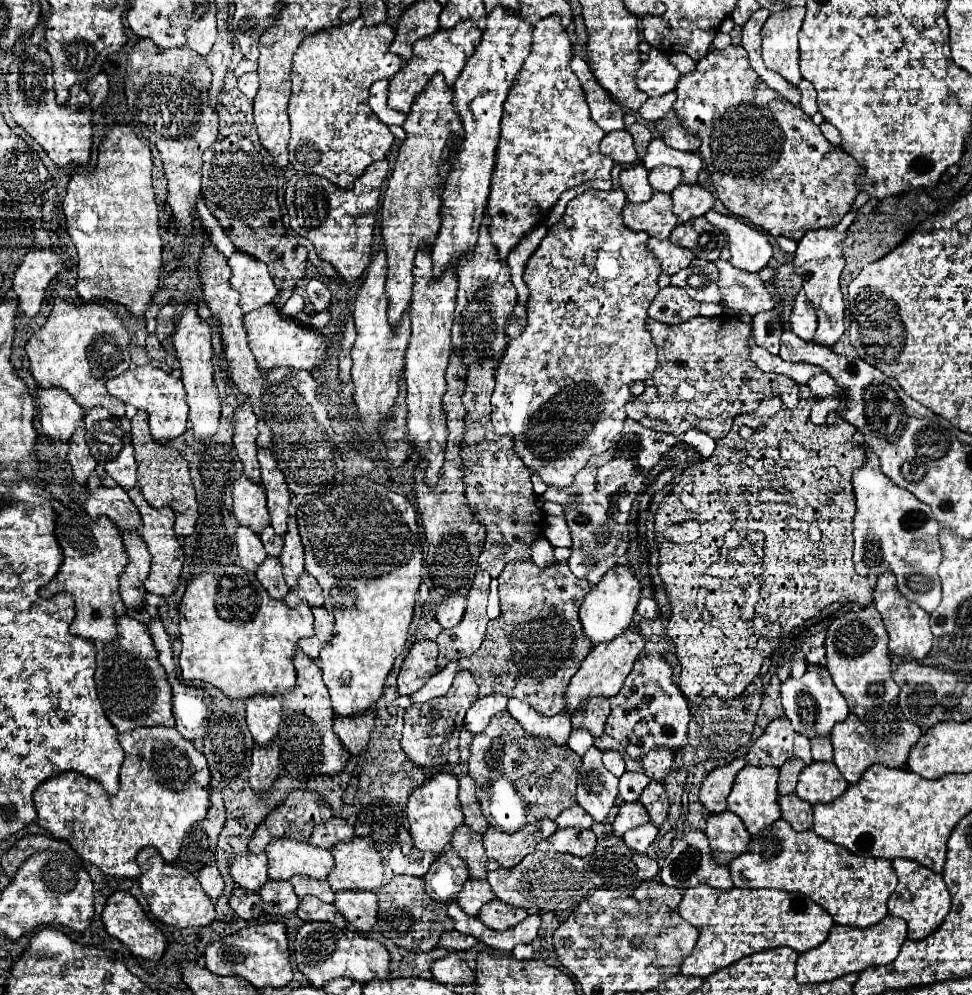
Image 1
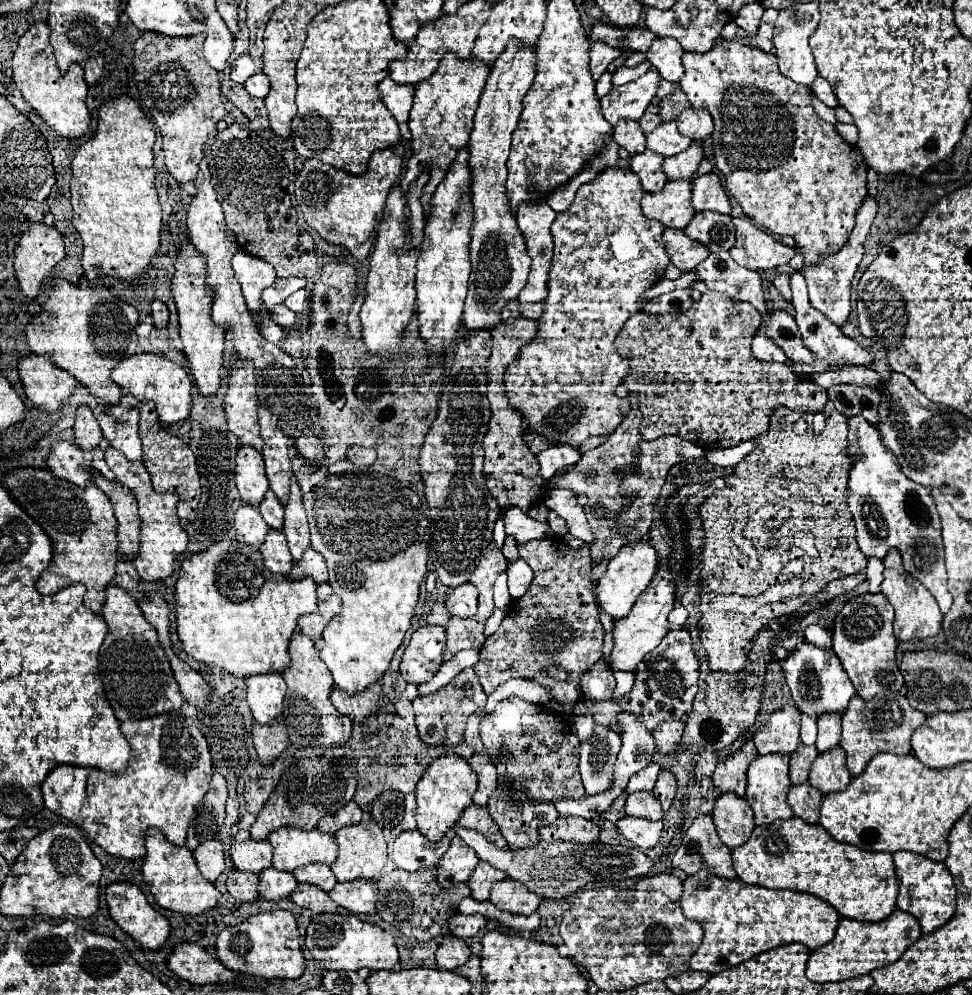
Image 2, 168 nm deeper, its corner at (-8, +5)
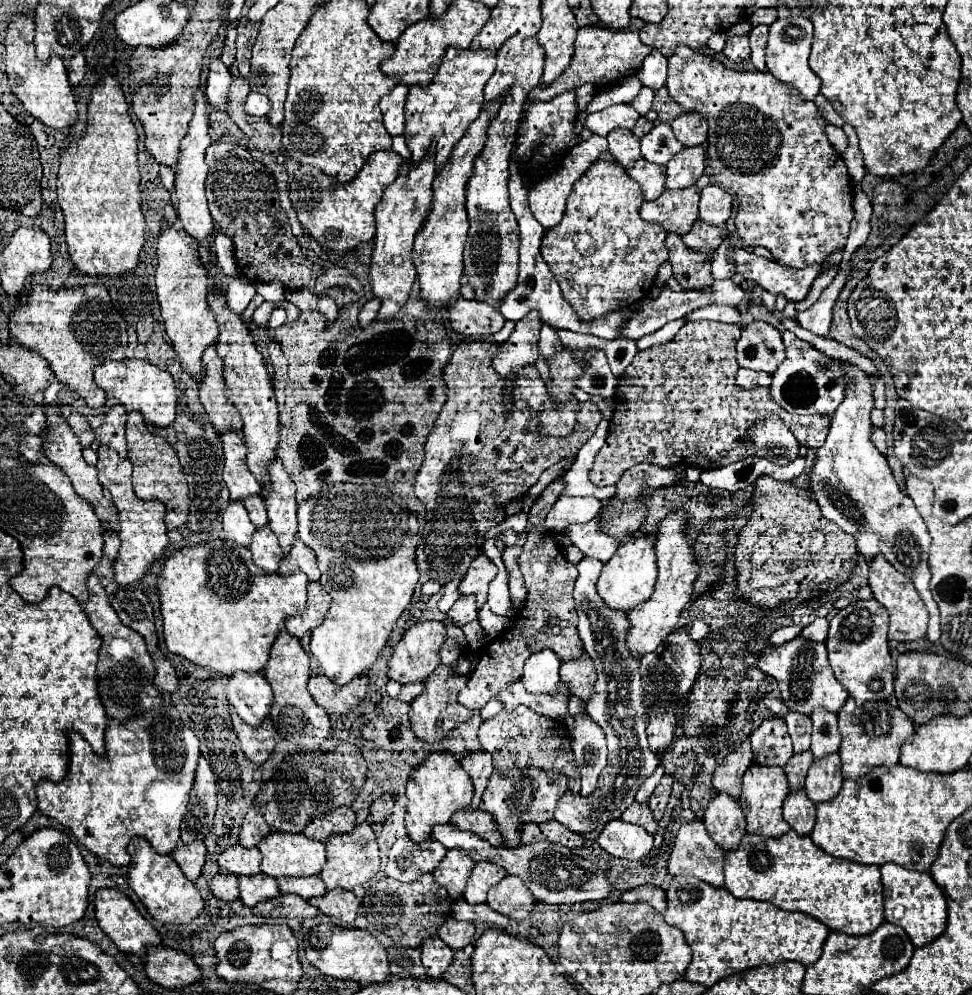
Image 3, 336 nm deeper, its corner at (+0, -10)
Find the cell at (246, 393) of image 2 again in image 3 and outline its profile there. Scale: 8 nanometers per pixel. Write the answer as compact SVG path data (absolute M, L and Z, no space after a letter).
M210 345L204 355L202 355L202 369L204 369L204 375L202 379L198 381L198 395L200 395L200 403L204 405L208 417L210 417L210 423L216 427L218 433L224 433L228 429L236 429L238 435L242 435L240 431L240 413L232 407L232 403L226 401L226 395L224 395L224 379L222 379L222 359L218 357L216 353L216 345Z

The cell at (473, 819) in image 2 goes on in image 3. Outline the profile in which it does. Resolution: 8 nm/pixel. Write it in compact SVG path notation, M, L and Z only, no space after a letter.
M470 807L458 809L452 815L450 823L464 829L464 831L472 831L472 833L488 839L490 845L494 845L494 847L500 847L504 841L500 831L498 831L498 823L494 821L494 817L482 809L470 809Z

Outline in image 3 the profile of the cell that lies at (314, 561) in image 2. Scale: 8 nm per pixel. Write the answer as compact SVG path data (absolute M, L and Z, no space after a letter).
M300 539L294 541L290 553L284 555L284 559L280 561L278 573L288 575L288 573L292 573L294 569L304 571L310 581L318 581L318 579L320 579L320 571L318 571L318 565L316 565L316 555L314 555L312 549L310 549L308 545L304 545Z

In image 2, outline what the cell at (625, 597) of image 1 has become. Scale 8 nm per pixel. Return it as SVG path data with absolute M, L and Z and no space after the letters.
M636 542L636 544L628 544L624 546L618 556L614 556L610 562L608 562L608 572L604 578L598 580L596 584L596 598L598 598L598 604L604 612L608 612L614 620L620 620L620 618L626 618L630 608L634 606L636 598L648 588L648 584L652 582L654 574L656 574L656 564L658 564L658 558L656 558L656 552L654 548L648 544L648 542Z

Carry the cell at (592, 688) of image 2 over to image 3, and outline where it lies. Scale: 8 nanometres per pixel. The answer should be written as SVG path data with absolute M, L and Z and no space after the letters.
M584 653L576 661L566 661L560 665L560 677L566 683L572 683L572 693L580 697L582 701L588 701L588 695L592 693L592 687L596 683L596 671L592 659Z

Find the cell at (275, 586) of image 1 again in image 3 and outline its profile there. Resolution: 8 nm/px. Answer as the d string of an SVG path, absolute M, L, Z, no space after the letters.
M264 525L264 527L254 531L252 543L250 543L250 551L252 551L252 559L254 559L254 563L258 567L262 567L268 573L276 573L278 571L278 563L282 559L282 551L280 551L276 535L272 535L268 525Z

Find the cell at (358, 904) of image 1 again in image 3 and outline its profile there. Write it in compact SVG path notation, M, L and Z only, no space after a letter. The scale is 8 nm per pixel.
M330 889L322 897L316 897L310 901L314 907L318 907L324 915L338 917L344 923L352 923L358 915L360 901L352 891L346 889Z

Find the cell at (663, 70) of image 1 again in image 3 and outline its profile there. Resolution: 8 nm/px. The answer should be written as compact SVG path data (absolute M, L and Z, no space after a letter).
M626 103L620 105L612 105L608 109L602 109L598 113L590 113L584 119L584 127L588 127L592 133L606 137L610 131L624 127L624 129L632 129L634 123L638 121L638 111L632 109Z

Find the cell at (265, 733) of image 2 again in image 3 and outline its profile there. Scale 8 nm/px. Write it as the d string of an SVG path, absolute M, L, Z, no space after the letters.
M230 709L230 719L232 719L232 727L240 739L240 745L242 745L242 751L244 755L256 763L256 765L262 765L272 749L274 749L274 735L276 735L276 728L272 725L270 717L266 717L258 727L252 727L248 723L244 723L238 713L234 709Z

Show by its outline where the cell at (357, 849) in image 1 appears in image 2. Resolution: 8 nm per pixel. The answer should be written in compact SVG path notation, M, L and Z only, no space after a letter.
M360 822L336 832L338 858L332 872L338 882L376 878L386 866L386 840L376 822Z

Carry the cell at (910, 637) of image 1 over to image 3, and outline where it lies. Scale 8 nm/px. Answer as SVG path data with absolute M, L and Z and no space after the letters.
M876 555L874 559L870 559L870 589L874 593L874 599L880 601L890 613L888 637L892 641L916 641L926 635L928 611L916 587L912 585L912 579L908 579L908 575L904 573L898 573L882 555Z

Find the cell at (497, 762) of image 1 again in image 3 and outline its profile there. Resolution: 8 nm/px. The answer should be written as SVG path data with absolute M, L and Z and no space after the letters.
M520 705L512 711L500 711L494 717L482 721L478 739L484 751L494 759L494 767L500 771L512 767L538 767L544 771L564 771L570 777L570 789L580 791L580 769L574 761L570 747L570 733L562 721L538 715L536 711Z

